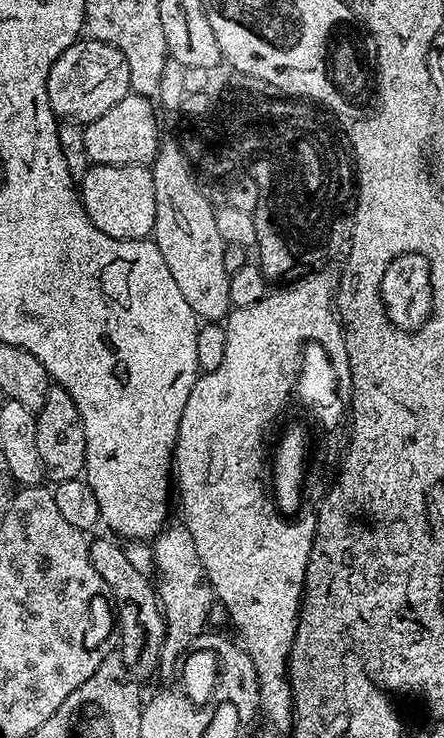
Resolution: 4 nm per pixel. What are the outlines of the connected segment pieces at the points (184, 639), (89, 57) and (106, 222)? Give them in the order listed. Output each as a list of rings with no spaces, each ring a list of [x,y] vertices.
[[[183,523],[171,524],[161,530],[150,544],[152,560],[156,563],[154,591],[164,621],[164,645],[160,647],[160,664],[164,666],[176,664],[178,657],[192,648],[194,640],[205,631],[209,611],[214,605],[212,585],[204,574],[198,550],[194,550],[194,538],[190,538]]]
[[[81,38],[75,44],[71,44],[64,53],[54,62],[54,66],[48,75],[48,97],[50,98],[50,106],[55,110],[57,117],[64,122],[75,122],[81,126],[89,124],[94,118],[102,118],[102,114],[106,114],[106,110],[110,110],[110,106],[114,106],[118,102],[122,102],[122,98],[129,95],[130,92],[130,66],[126,64],[126,58],[122,54],[122,50],[118,50],[114,46],[110,46],[101,40],[91,38]]]
[[[92,164],[78,181],[78,195],[86,214],[102,234],[119,240],[142,240],[152,236],[154,226],[154,178],[151,167],[142,164]]]

